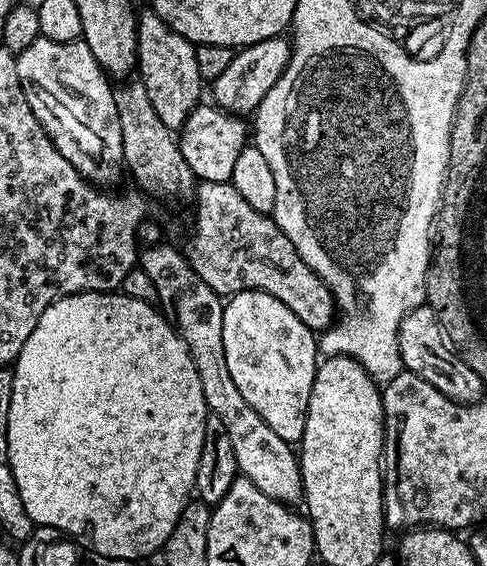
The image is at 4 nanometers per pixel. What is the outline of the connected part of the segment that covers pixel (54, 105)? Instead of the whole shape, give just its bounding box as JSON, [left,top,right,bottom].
[16,36,124,188]

